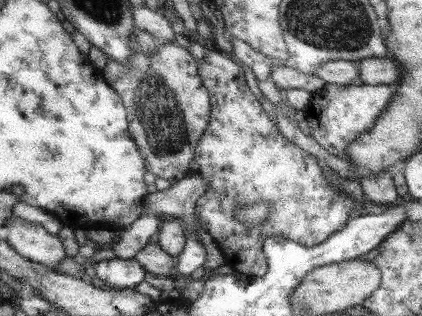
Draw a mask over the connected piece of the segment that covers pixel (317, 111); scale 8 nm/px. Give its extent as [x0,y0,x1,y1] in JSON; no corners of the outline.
[303,85,394,159]

